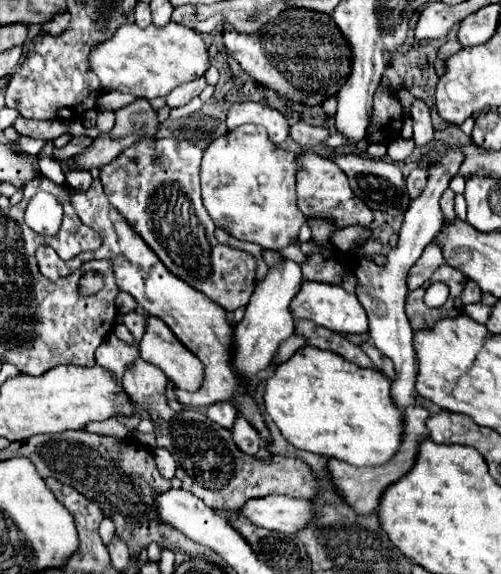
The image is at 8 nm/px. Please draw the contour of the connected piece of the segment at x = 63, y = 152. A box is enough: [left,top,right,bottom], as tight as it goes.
[55,136,93,160]

